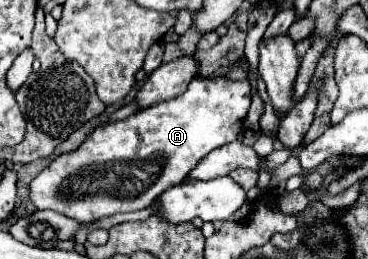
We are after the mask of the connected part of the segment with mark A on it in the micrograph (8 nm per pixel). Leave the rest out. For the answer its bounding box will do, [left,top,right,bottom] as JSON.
[31,78,251,222]

